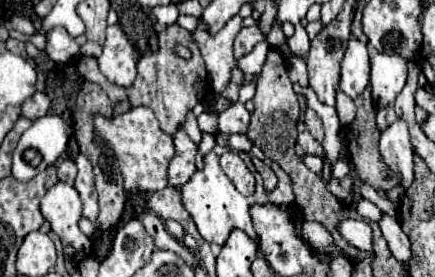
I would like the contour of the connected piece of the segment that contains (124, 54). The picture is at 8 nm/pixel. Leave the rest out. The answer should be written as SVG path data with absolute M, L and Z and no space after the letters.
M119 25L107 27L107 41L99 57L101 73L115 85L129 87L137 75L137 55Z

